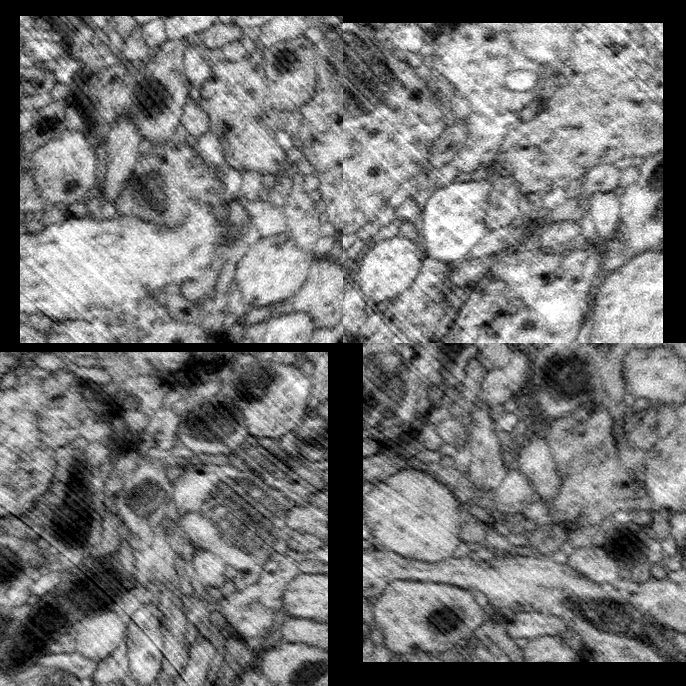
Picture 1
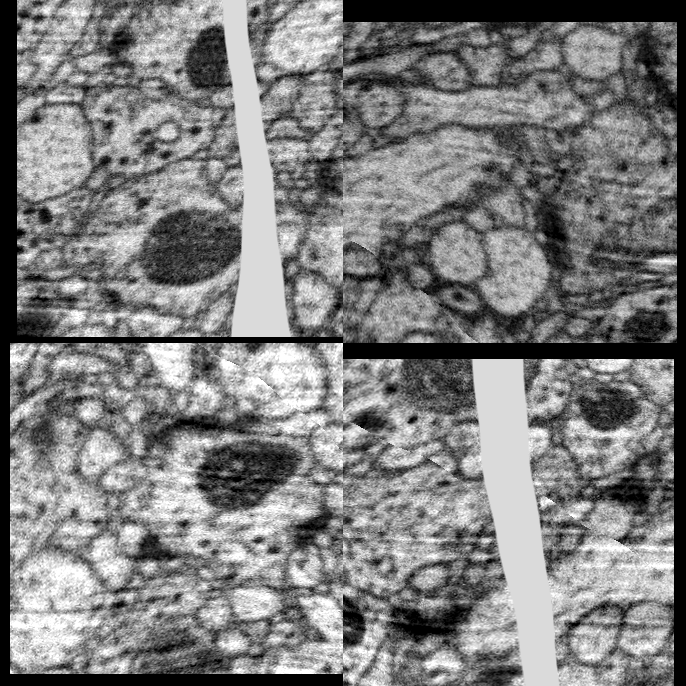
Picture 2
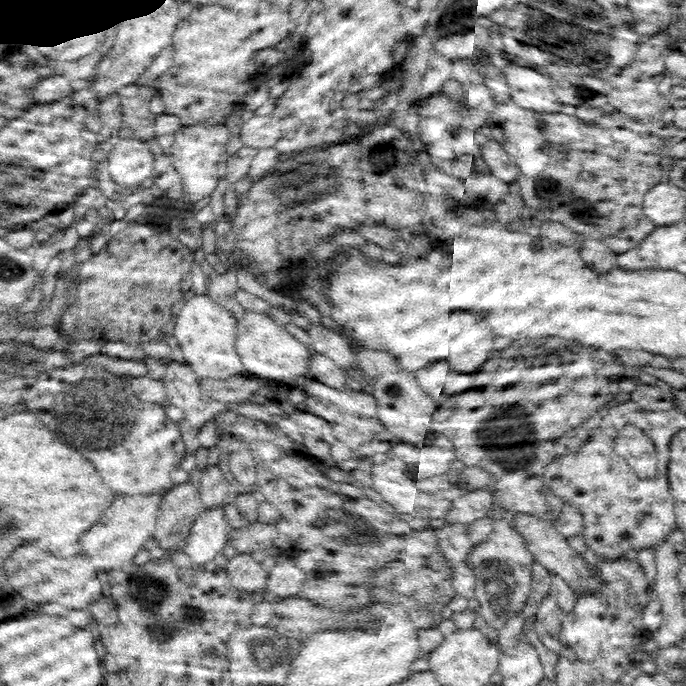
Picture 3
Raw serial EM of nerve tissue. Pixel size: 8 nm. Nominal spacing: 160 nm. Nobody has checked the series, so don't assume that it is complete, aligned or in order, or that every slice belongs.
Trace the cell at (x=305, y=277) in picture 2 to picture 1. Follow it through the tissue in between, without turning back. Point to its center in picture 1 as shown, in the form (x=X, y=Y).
(x=208, y=565)

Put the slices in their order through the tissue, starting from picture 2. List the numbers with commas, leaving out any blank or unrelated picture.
2, 3, 1

